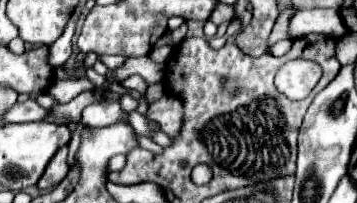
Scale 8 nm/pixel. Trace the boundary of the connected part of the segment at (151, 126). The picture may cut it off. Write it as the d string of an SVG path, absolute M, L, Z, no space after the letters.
M133 110L129 114L129 120L131 120L131 128L139 134L139 136L145 136L145 138L151 138L153 132L159 128L159 124L155 120L149 120L145 116L141 116L137 110Z

